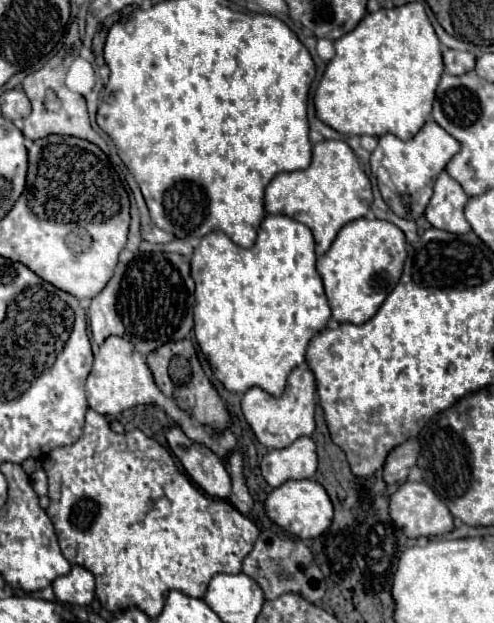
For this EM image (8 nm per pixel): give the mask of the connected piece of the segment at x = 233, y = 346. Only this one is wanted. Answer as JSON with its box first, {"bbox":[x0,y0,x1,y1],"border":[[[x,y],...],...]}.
{"bbox":[191,215,331,397],"border":[[[267,215],[251,249],[241,249],[221,231],[209,233],[193,253],[191,277],[197,285],[193,309],[195,337],[215,377],[233,393],[261,387],[269,395],[281,397],[287,375],[305,361],[309,341],[325,329],[331,317],[321,277],[315,271],[315,241],[311,229],[285,215]]]}

